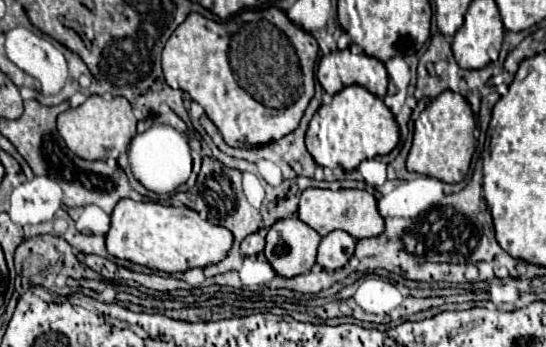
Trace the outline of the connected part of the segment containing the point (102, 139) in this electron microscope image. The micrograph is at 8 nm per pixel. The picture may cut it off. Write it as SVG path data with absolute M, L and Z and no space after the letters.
M90 95L80 107L68 109L58 115L58 133L66 141L68 149L82 159L98 161L106 159L108 153L118 159L120 153L126 153L132 137L136 135L136 117L124 97L108 99L100 95Z

